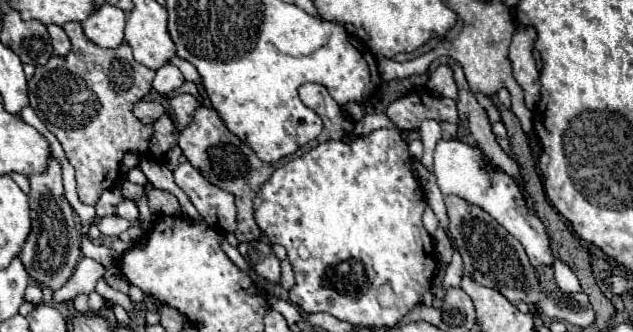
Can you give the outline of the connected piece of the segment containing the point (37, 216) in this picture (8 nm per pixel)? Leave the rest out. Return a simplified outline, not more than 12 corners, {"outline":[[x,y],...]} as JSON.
{"outline":[[61,167],[31,175],[31,233],[19,259],[57,291],[81,257]]}

